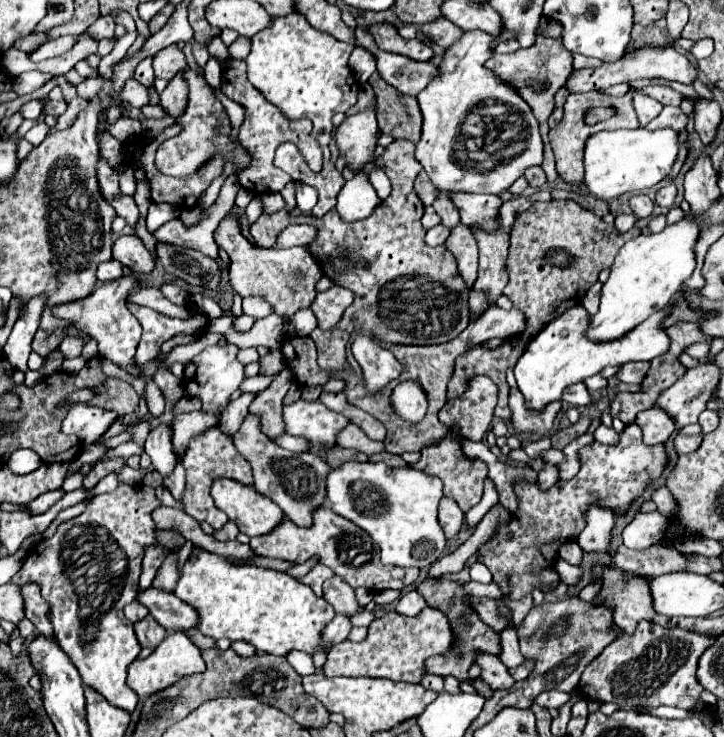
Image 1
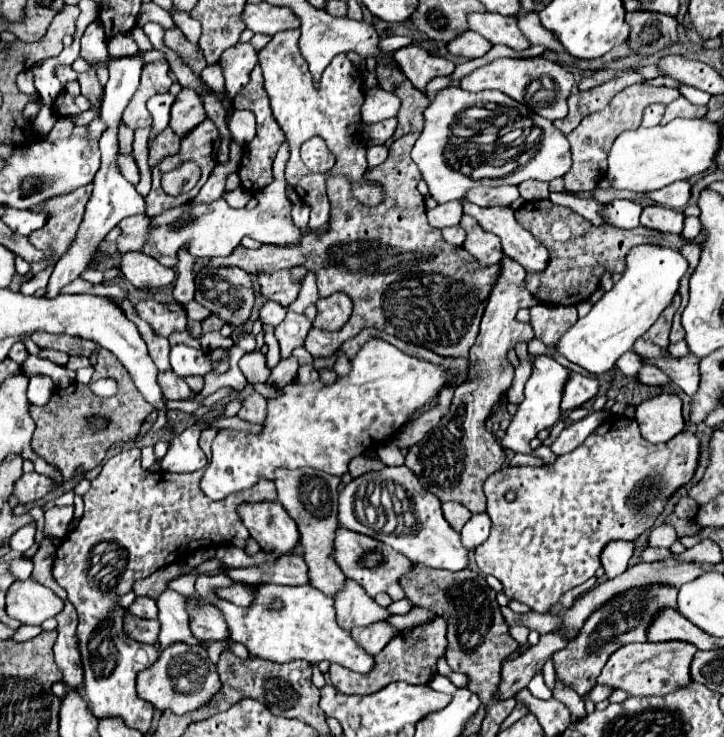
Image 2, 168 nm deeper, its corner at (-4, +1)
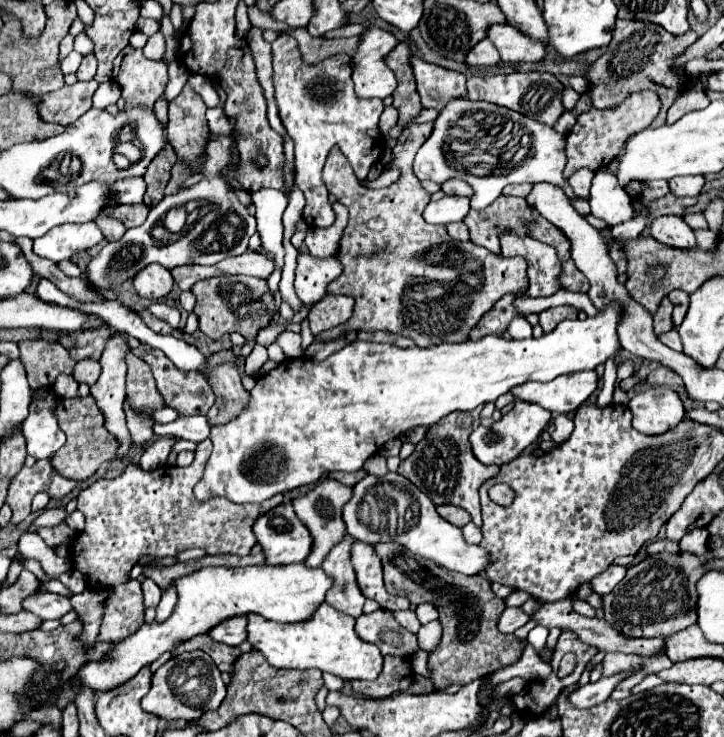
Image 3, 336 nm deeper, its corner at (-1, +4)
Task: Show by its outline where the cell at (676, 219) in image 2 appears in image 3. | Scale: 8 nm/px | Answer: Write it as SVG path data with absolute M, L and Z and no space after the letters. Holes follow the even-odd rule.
M667 214L663 218L655 218L651 222L651 236L673 248L693 248L695 236L683 218L675 218L675 214Z

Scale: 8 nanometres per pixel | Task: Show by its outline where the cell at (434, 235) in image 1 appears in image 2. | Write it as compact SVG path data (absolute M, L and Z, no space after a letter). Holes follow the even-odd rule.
M460 225L446 227L446 229L442 231L442 235L444 235L444 239L446 239L448 243L454 243L454 245L462 245L464 239L466 239L466 231L464 231Z

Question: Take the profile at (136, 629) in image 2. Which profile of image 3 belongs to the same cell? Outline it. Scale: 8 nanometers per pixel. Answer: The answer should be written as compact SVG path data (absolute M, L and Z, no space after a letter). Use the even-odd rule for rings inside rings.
M127 580L115 586L107 596L103 624L99 630L101 642L119 644L143 626L143 594L139 580Z

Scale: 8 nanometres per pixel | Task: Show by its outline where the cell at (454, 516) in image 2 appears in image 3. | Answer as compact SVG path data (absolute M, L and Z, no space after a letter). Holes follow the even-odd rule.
M445 504L445 506L437 506L437 512L439 516L443 516L447 522L463 528L467 522L471 522L471 516L463 510L463 508L455 508L451 504Z

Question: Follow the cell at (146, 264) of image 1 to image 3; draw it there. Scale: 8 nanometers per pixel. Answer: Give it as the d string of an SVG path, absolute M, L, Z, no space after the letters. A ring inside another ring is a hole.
M151 264L151 266L145 266L139 274L135 274L133 286L141 298L157 300L171 292L173 276L167 268L159 266L159 264Z

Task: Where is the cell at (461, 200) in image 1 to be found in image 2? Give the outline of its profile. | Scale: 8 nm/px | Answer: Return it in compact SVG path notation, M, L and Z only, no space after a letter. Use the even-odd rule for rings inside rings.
M464 201L464 213L472 215L484 231L490 231L500 237L504 253L518 261L526 273L538 273L544 271L548 265L548 251L542 243L538 243L524 227L518 225L514 219L514 211L510 207L478 207Z

